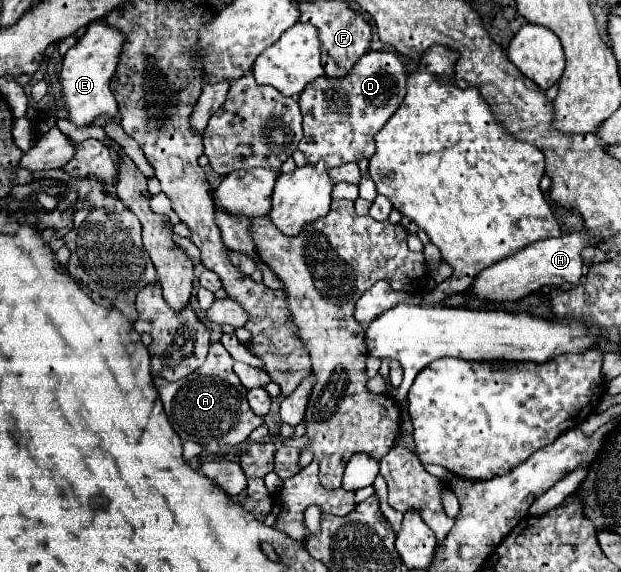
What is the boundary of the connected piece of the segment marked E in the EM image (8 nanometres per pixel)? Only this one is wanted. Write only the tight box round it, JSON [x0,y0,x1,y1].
[60,21,124,127]

